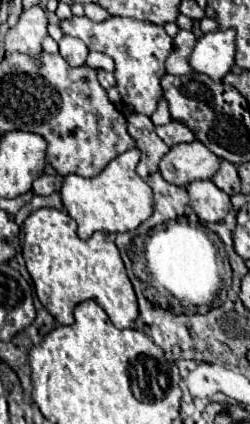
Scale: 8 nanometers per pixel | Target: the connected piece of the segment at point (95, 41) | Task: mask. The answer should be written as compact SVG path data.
M72 16L68 20L60 22L60 30L68 36L80 38L90 50L104 52L116 62L116 86L120 90L120 96L126 104L134 106L134 112L152 116L156 110L158 100L162 98L160 78L166 74L166 58L170 56L174 44L172 38L166 34L162 26L138 22L132 18L118 18L110 16L104 22L92 22L86 16Z

